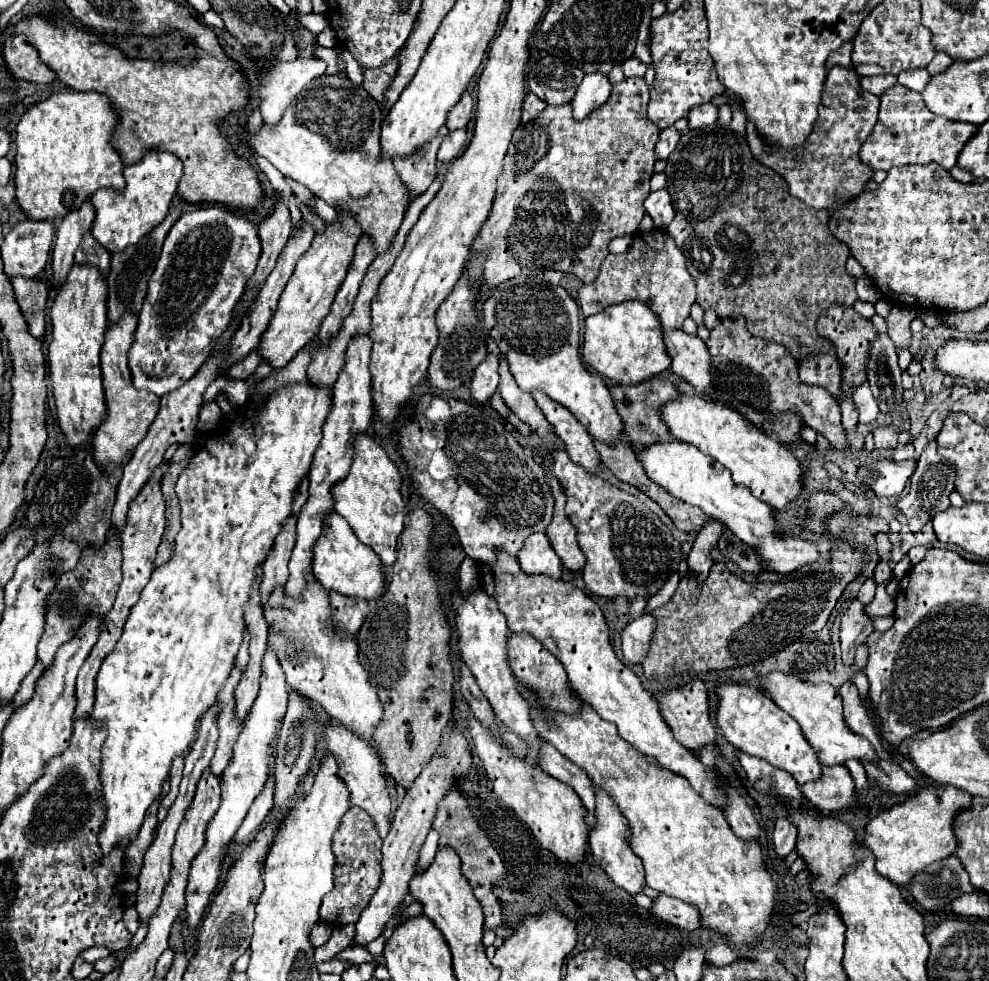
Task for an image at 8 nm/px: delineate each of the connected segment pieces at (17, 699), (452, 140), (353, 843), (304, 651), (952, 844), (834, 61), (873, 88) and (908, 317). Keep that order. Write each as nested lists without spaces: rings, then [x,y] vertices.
[[[37,660],[37,664],[33,666],[33,670],[25,676],[25,680],[21,682],[21,688],[17,690],[17,694],[13,696],[13,706],[19,708],[21,704],[25,704],[29,700],[29,696],[33,694],[33,688],[35,688],[35,680],[41,676],[41,672],[45,670],[45,666]]]
[[[467,130],[449,132],[445,136],[445,140],[441,142],[441,148],[439,148],[439,154],[437,154],[439,162],[443,162],[443,164],[453,162],[461,154],[461,150],[465,148],[465,140],[467,140]]]
[[[351,806],[349,812],[341,818],[341,828],[333,834],[333,854],[335,854],[335,888],[323,897],[319,916],[331,928],[343,924],[355,924],[375,894],[381,880],[381,838],[377,836],[375,822],[367,816],[365,810]]]
[[[309,572],[301,600],[285,596],[285,586],[275,588],[263,606],[263,616],[269,624],[269,646],[285,672],[287,686],[321,704],[329,716],[343,722],[363,740],[373,742],[373,730],[383,716],[377,690],[369,684],[367,672],[357,660],[357,638],[337,632],[331,618],[329,592],[317,584],[317,578]]]
[[[929,784],[929,786],[921,788],[921,792],[917,792],[917,796],[909,796],[907,800],[895,804],[891,810],[877,814],[865,828],[865,846],[869,846],[869,850],[877,858],[877,872],[887,876],[897,886],[905,886],[917,872],[921,872],[929,864],[953,854],[957,850],[957,836],[953,832],[953,816],[957,816],[957,812],[963,812],[963,808],[969,808],[969,804],[973,804],[973,796],[969,792],[953,788],[951,784],[947,784],[947,786]]]
[[[847,42],[841,50],[833,52],[829,58],[827,58],[827,68],[831,66],[845,66],[845,68],[851,68],[851,58],[849,58],[849,48],[851,48],[851,42]]]
[[[869,76],[869,78],[861,78],[861,86],[865,90],[869,90],[871,94],[877,94],[881,98],[881,94],[885,94],[893,84],[897,84],[895,76]]]
[[[895,306],[889,316],[885,318],[887,320],[887,334],[891,336],[893,344],[897,348],[903,348],[903,346],[911,346],[911,330],[909,330],[909,324],[911,320],[915,318],[915,312],[911,308],[905,308],[905,306]]]

